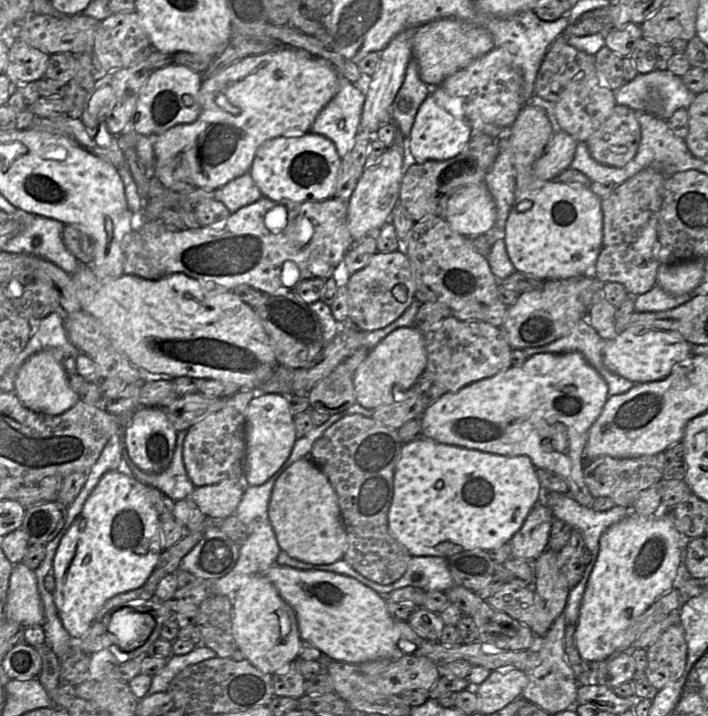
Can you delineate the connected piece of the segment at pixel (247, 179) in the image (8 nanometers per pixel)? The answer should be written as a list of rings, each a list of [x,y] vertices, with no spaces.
[[[249,173],[239,176],[215,191],[215,200],[223,203],[231,213],[255,203],[263,197]]]

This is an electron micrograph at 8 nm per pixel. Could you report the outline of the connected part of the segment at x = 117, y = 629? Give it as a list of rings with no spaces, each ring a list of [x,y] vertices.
[[[123,607],[112,613],[108,635],[121,651],[131,652],[146,643],[154,627],[155,620],[149,613]]]

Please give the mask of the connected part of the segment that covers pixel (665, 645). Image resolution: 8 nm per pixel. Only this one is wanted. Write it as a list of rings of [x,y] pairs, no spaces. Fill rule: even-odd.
[[[679,623],[668,627],[647,648],[645,676],[655,689],[675,682],[683,673],[687,660],[687,644]]]

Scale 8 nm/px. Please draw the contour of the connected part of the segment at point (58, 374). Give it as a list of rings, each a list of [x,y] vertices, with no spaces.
[[[49,349],[32,355],[22,365],[15,379],[14,390],[23,405],[34,412],[47,415],[60,415],[80,400],[79,393],[69,384],[63,357]]]

